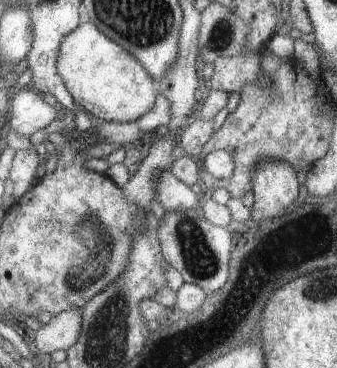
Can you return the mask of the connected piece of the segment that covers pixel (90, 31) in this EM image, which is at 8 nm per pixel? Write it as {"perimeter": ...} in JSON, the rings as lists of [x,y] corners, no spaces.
{"perimeter":[[[89,20],[79,24],[58,47],[57,72],[71,97],[85,113],[105,122],[135,122],[157,100],[157,82],[134,55],[103,35]]]}

